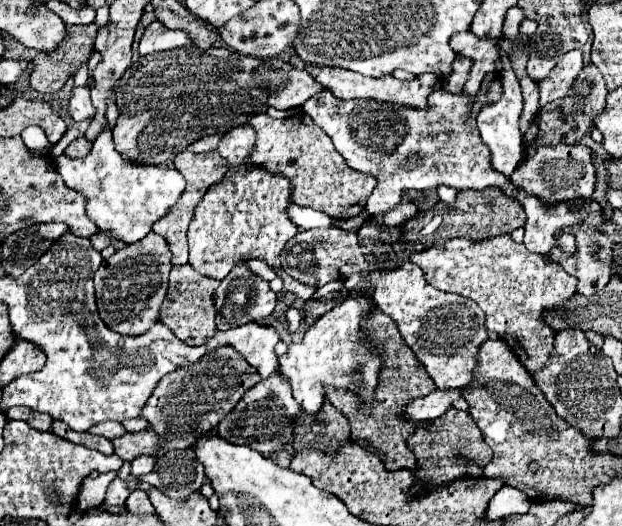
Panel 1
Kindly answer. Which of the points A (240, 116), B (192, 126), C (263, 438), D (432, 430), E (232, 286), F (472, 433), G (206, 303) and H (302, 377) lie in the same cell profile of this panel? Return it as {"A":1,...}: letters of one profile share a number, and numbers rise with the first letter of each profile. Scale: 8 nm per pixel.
{"A":1,"B":1,"C":2,"D":3,"E":4,"F":3,"G":5,"H":6}

